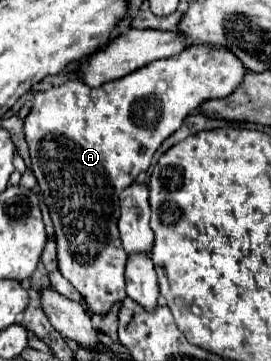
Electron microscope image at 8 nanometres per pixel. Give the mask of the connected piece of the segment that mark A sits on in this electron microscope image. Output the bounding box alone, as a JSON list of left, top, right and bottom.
[24,45,244,315]

